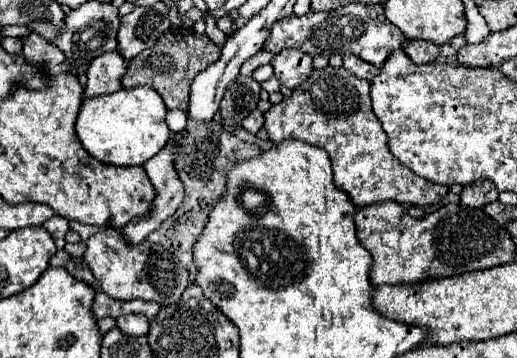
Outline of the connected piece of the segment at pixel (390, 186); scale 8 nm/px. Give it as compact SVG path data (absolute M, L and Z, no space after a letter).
M328 65L324 69L312 71L308 81L298 85L290 95L290 99L282 99L280 103L272 105L268 113L264 113L264 121L266 121L264 129L268 131L268 137L274 143L280 143L288 137L298 137L310 145L326 149L332 161L334 185L338 189L344 189L344 193L348 193L350 201L356 207L364 207L380 201L396 201L396 203L408 203L408 205L438 205L442 197L448 193L448 187L436 185L424 177L418 177L416 173L412 173L410 169L404 169L404 165L400 165L394 159L394 155L388 149L386 133L380 127L380 121L374 115L370 105L370 83L364 79L352 77L352 73L348 73L344 67L334 69Z

